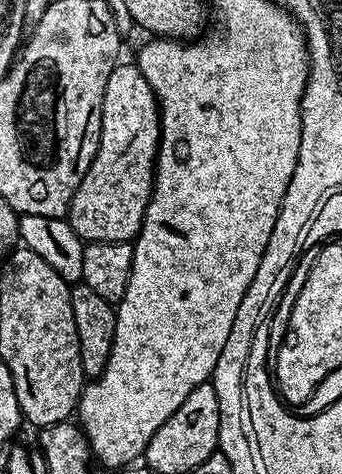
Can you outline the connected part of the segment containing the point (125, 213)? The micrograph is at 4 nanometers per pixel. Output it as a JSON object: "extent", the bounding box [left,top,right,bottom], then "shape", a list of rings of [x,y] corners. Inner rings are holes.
{"extent":[67,63,162,243],"shape":[[[118,63],[109,74],[109,81],[105,86],[98,150],[90,164],[89,172],[82,178],[68,206],[67,221],[71,225],[72,232],[84,243],[131,242],[138,235],[154,190],[154,173],[157,169],[161,137],[162,123],[159,117],[159,106],[151,85],[145,80],[144,74],[136,63]]]}

